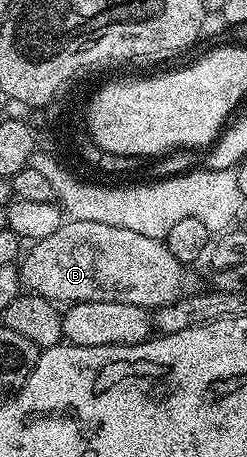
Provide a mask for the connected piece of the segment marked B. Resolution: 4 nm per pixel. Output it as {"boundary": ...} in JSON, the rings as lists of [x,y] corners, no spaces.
{"boundary":[[[67,220],[53,236],[45,236],[30,248],[21,258],[22,285],[56,304],[116,302],[158,308],[197,290],[190,269],[169,252],[166,241],[129,232],[129,228]]]}

